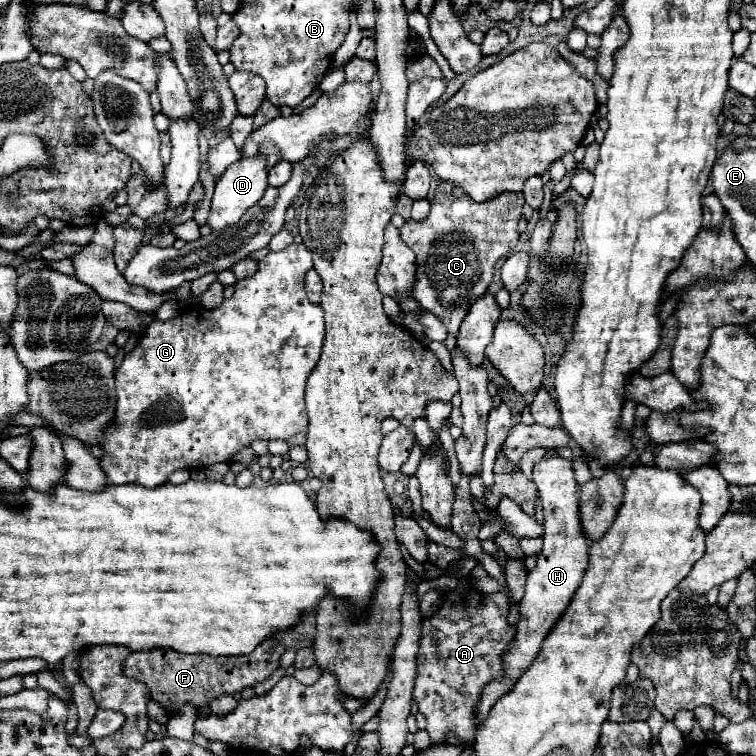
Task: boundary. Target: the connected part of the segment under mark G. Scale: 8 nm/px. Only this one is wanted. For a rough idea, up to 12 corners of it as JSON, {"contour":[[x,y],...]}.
{"contour":[[312,254],[154,320],[116,372],[110,484],[306,432]]}

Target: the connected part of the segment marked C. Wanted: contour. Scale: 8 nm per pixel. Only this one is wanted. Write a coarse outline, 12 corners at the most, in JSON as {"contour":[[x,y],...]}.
{"contour":[[442,182],[424,222],[412,298],[458,334],[518,244],[524,196],[474,202]]}

